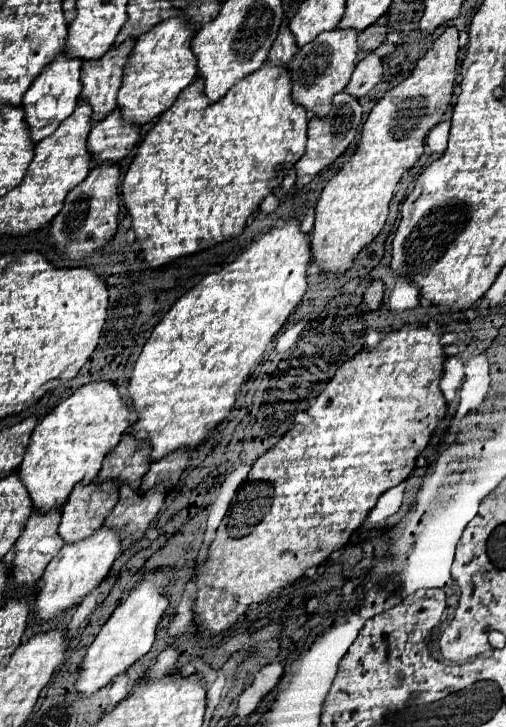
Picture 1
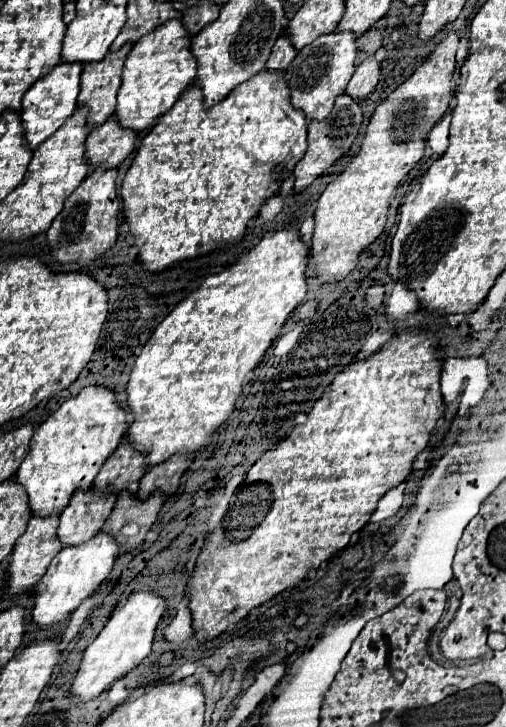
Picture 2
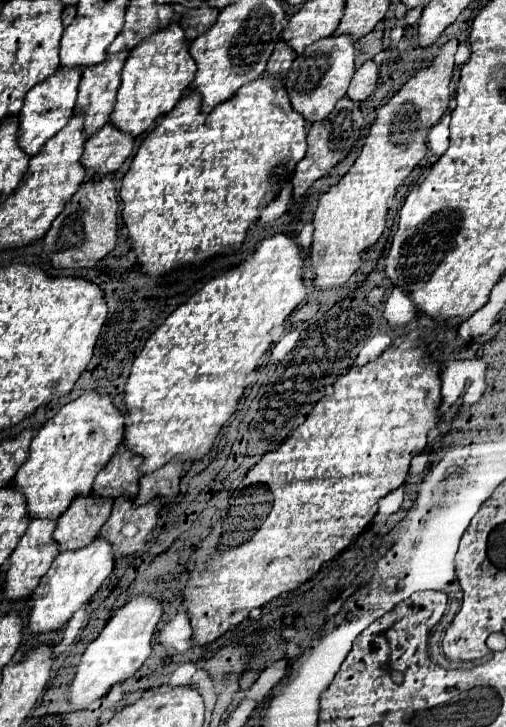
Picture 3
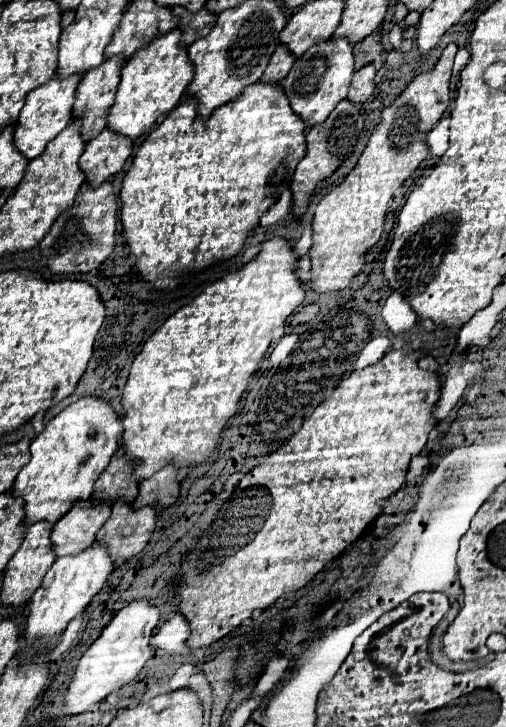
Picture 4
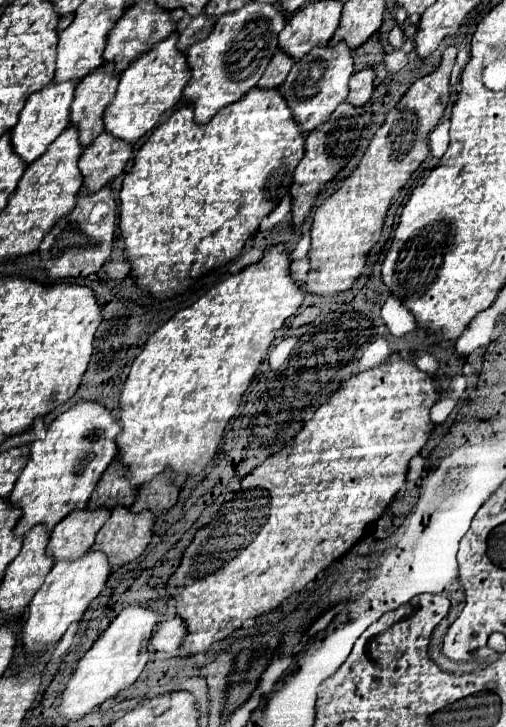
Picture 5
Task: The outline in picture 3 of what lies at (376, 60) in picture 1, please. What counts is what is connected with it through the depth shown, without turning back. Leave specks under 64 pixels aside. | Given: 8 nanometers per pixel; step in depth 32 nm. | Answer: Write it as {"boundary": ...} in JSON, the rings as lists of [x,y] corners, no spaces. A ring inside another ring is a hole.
{"boundary":[[[366,60],[354,72],[354,78],[352,78],[350,88],[348,88],[348,96],[354,102],[362,102],[362,100],[366,100],[374,92],[376,82],[378,82],[378,64],[374,60]]]}

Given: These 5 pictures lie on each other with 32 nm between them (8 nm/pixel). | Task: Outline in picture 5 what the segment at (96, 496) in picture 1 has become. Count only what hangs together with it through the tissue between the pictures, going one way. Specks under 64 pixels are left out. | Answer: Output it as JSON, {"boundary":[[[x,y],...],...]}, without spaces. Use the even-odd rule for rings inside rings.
{"boundary":[[[104,506],[94,510],[92,508],[72,510],[72,514],[68,514],[54,526],[50,534],[48,554],[52,554],[54,560],[82,556],[94,544],[96,532],[104,526],[108,518],[110,510]]]}

